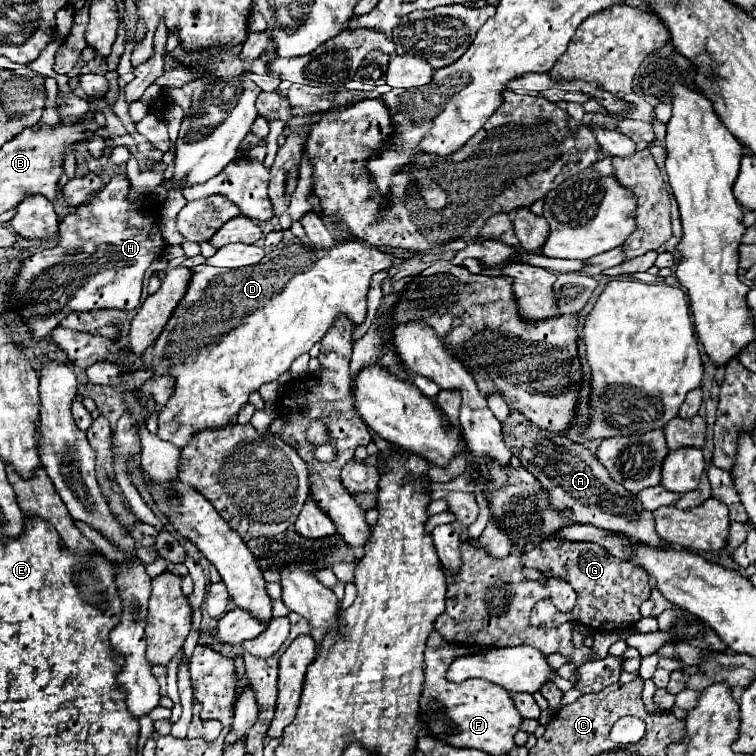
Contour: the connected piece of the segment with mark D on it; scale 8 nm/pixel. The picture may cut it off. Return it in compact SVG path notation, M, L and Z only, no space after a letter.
M338 226L334 230L334 250L320 252L316 248L290 244L272 248L260 264L250 268L192 268L188 290L154 344L154 376L174 376L174 394L158 414L158 438L168 440L182 450L198 432L228 426L240 408L248 404L248 396L262 384L274 382L288 372L290 364L326 334L336 316L346 314L354 324L364 320L370 278L392 266L390 254L368 244L346 242L344 238L350 238L350 234Z

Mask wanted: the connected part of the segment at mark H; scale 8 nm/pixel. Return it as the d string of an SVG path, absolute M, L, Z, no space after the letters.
M114 176L100 192L96 192L96 196L88 204L78 206L76 214L64 216L64 220L60 222L60 244L56 248L42 250L40 254L34 254L20 262L18 274L8 294L12 304L10 312L20 316L22 322L30 328L32 340L46 338L70 312L84 312L98 308L132 310L138 306L144 272L148 270L152 260L162 254L166 244L160 238L156 218L146 218L140 214L140 208L148 208L152 216L156 216L154 214L156 206L130 204L128 190L130 190L130 182L126 180L126 176Z

